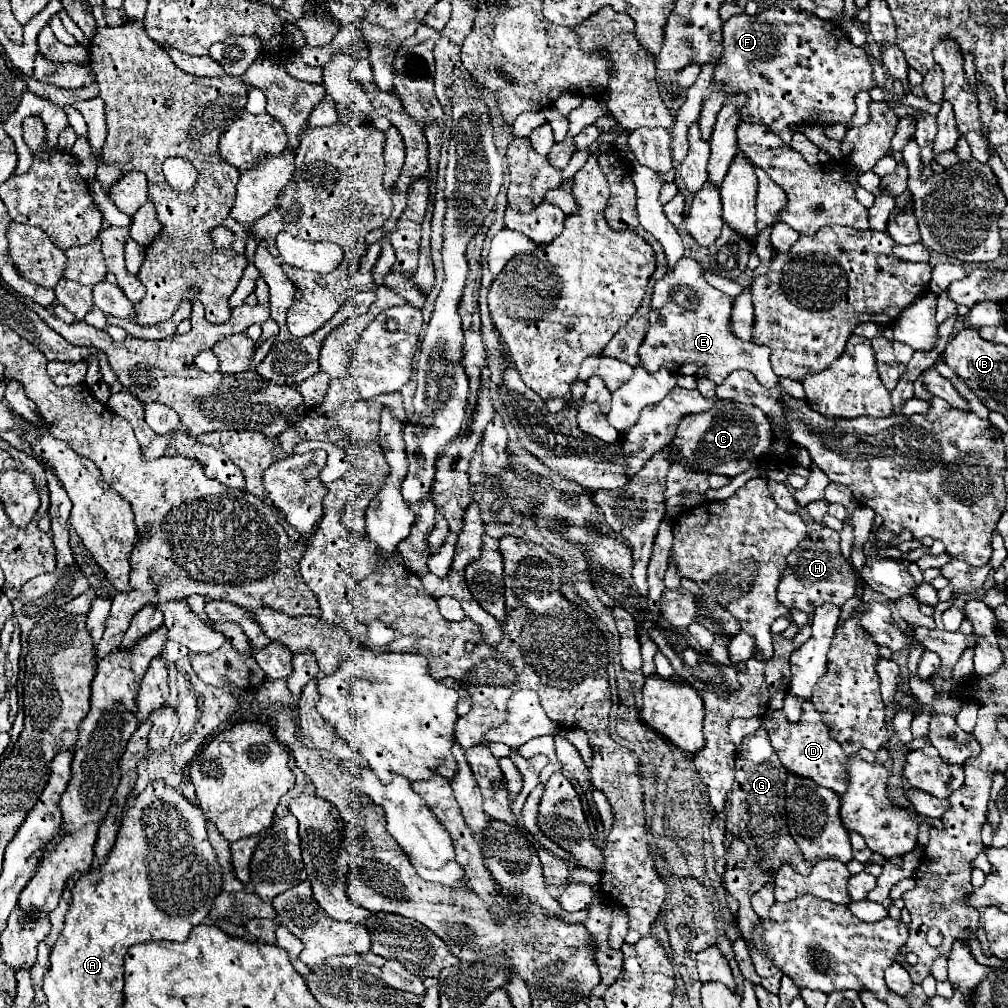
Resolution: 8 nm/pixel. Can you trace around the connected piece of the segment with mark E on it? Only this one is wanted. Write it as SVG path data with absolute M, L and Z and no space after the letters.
M693 258L679 260L667 274L655 284L649 312L649 332L639 348L641 364L649 372L669 368L675 374L689 374L695 378L709 378L721 384L733 370L749 370L757 382L765 388L779 384L771 366L769 348L753 342L745 342L733 334L731 326L733 298L713 288L705 280L705 270Z

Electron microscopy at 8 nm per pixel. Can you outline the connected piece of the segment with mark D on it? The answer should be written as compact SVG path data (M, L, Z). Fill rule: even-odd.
M811 700L803 702L803 716L797 724L789 724L781 710L775 710L771 720L767 722L767 730L771 736L771 744L779 754L781 764L799 776L807 776L825 788L833 788L837 794L843 794L849 786L849 756L841 750L841 746L829 736L829 728L819 720L819 714L813 708Z

